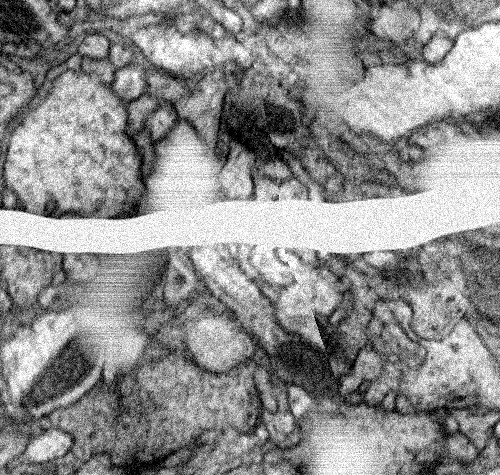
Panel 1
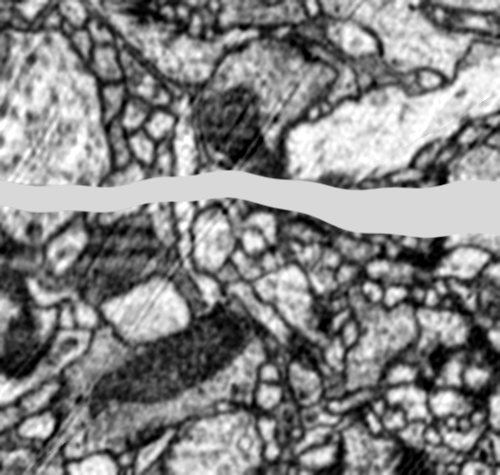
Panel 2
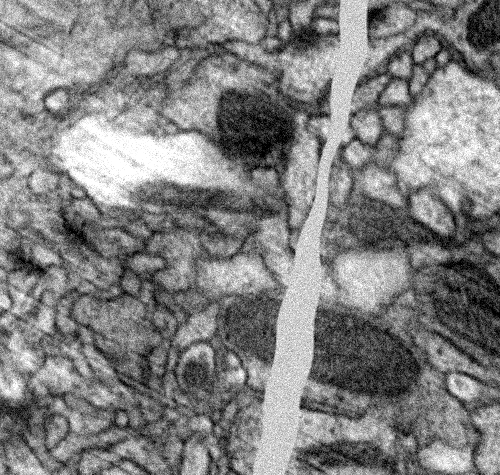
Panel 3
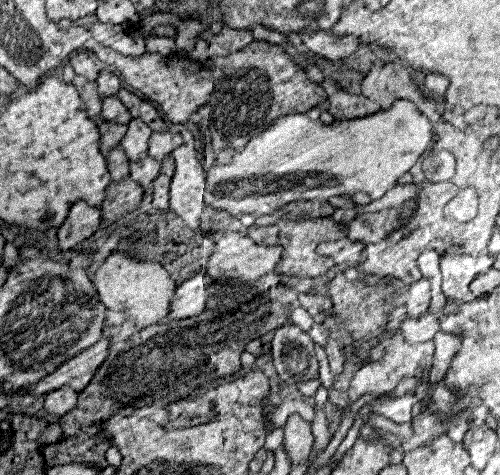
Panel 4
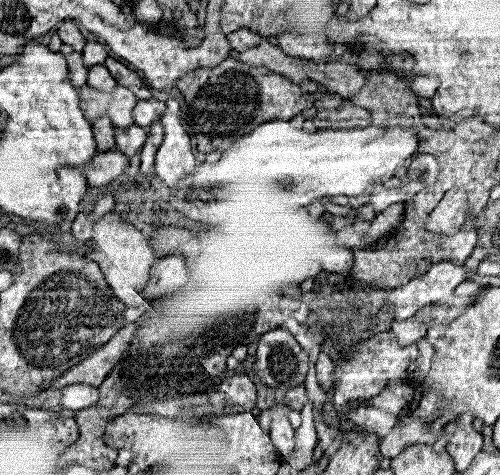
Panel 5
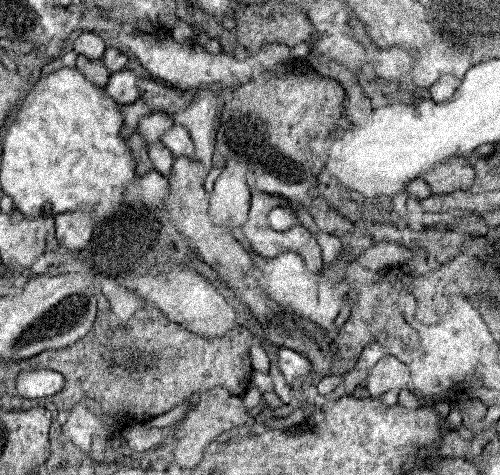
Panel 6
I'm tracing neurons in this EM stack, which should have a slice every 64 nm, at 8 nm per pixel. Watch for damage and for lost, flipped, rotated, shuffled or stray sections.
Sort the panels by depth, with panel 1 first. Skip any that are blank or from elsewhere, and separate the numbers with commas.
1, 6, 2, 3, 4, 5

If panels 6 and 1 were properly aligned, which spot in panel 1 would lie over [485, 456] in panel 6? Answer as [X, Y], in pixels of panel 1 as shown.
[481, 461]

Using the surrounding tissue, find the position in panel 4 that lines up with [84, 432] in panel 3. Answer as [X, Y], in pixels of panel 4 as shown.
[397, 416]

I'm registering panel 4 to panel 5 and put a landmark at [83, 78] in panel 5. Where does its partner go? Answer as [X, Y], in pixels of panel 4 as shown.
[96, 109]

